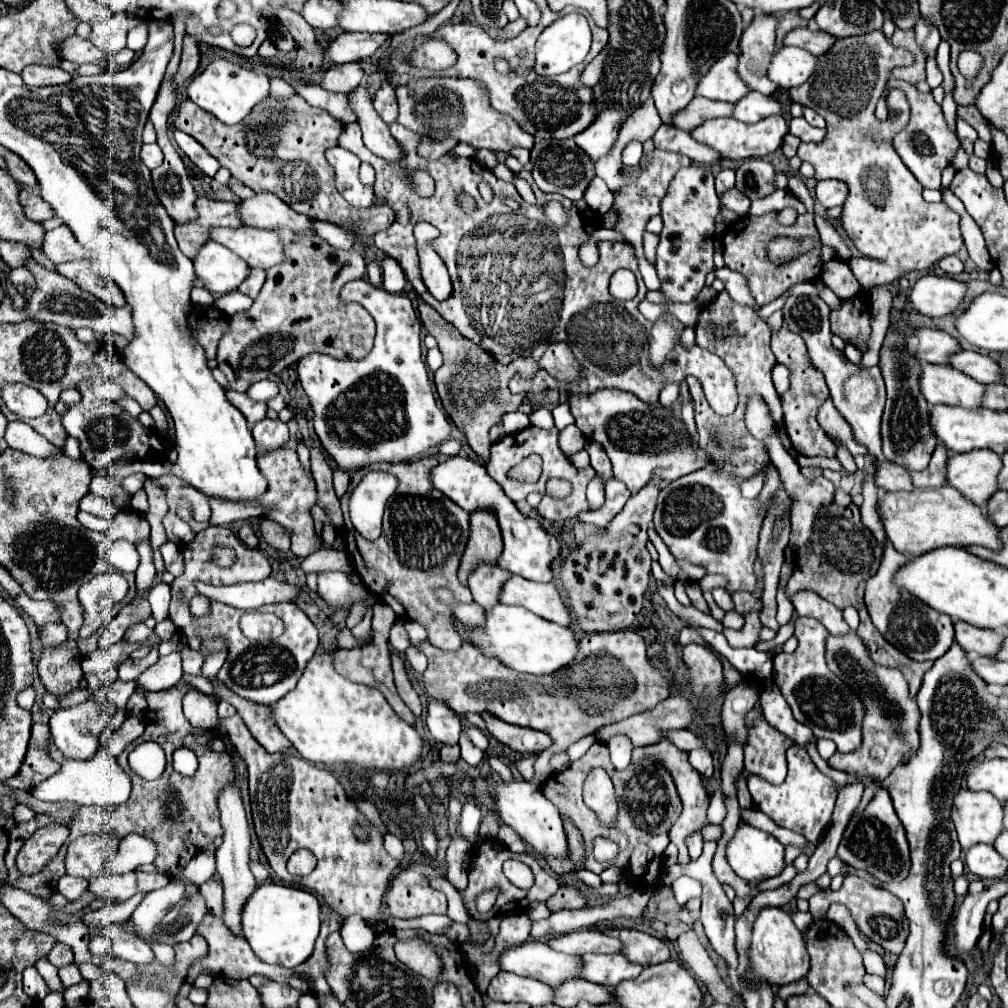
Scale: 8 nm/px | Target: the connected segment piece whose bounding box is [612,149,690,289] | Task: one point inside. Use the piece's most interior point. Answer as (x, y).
(638, 199)

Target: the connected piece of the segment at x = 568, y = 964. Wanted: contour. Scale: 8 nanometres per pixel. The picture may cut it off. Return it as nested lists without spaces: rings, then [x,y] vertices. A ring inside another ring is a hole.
[[[526,941],[524,945],[506,949],[500,955],[502,971],[534,977],[550,987],[562,985],[566,979],[580,977],[582,957],[562,955],[540,941]]]

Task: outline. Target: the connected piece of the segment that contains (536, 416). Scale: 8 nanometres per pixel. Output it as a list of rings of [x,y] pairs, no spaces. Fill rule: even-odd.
[[[540,407],[534,413],[530,413],[530,423],[536,425],[536,427],[542,427],[542,429],[550,429],[552,423],[554,423],[554,419],[552,419],[552,413],[548,409]]]

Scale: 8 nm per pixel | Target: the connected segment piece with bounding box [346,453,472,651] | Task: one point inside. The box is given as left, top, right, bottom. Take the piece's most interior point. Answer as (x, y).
(423, 540)

